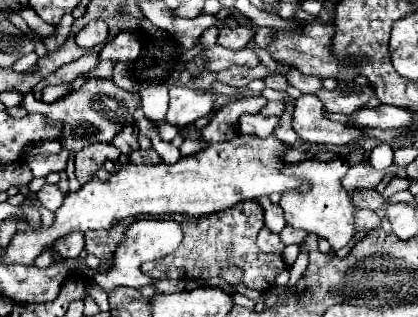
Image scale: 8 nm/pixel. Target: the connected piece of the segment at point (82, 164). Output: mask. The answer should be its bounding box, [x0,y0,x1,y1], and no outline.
[74,144,120,184]

